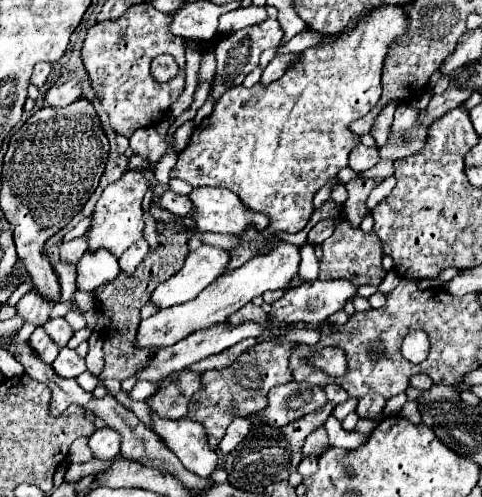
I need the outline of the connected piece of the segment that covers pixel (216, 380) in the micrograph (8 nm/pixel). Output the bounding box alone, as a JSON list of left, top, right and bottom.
[187,341,299,449]

